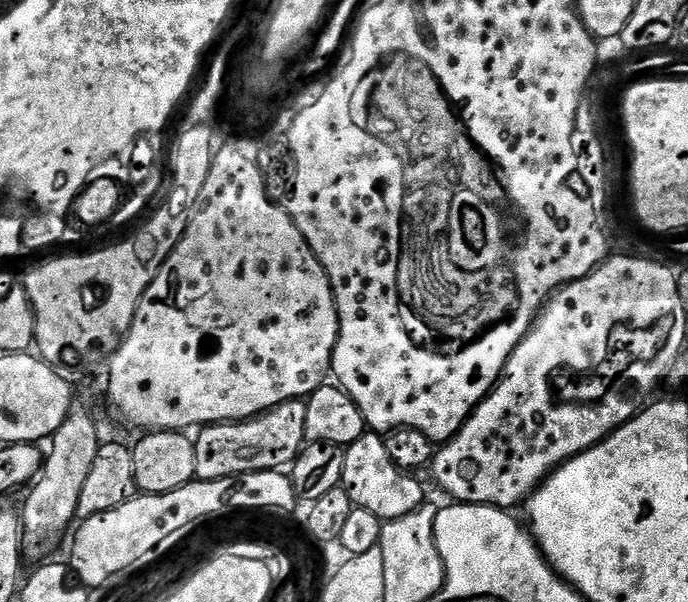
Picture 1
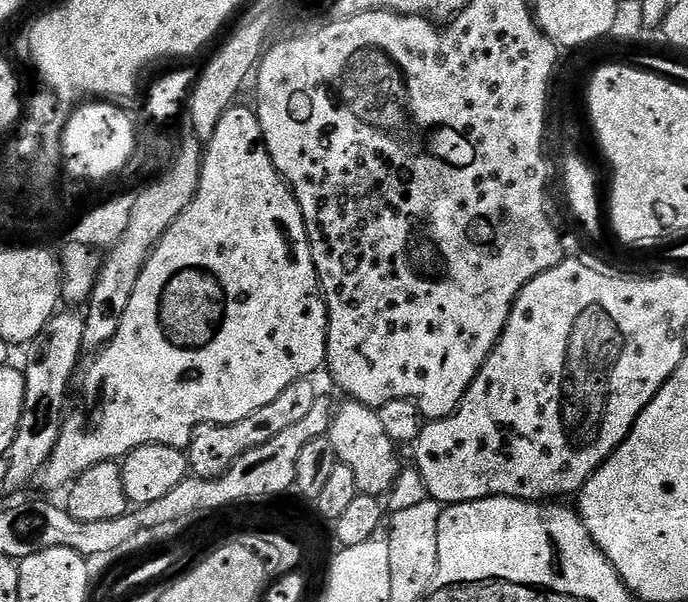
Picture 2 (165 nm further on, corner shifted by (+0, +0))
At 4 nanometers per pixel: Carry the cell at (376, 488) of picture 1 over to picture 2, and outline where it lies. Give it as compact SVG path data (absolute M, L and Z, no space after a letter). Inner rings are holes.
M348 398L345 404L335 409L332 425L328 428L327 438L334 446L334 454L339 463L345 464L354 474L357 490L362 496L387 497L402 471L398 446L386 434L379 411L359 404Z

